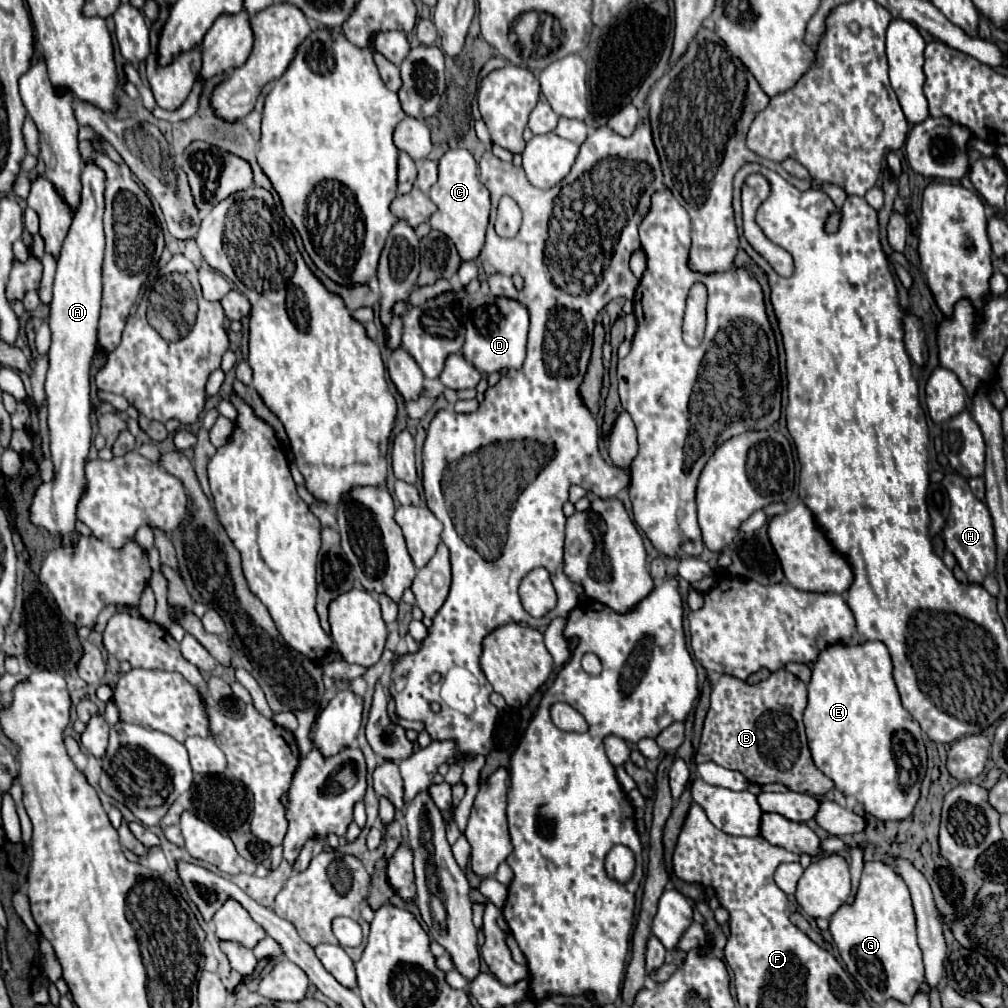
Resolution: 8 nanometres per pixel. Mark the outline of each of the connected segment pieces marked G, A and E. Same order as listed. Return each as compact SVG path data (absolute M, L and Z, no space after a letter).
M865 863L855 903L843 905L831 917L829 931L849 975L855 979L865 997L879 1005L887 999L897 999L901 1003L913 1001L925 981L921 951L915 935L915 913L907 885L887 863Z
M87 163L81 175L83 195L79 211L73 217L71 231L63 243L61 257L57 261L53 301L49 305L49 329L51 329L51 349L49 349L49 369L45 381L45 393L49 403L49 435L51 435L51 457L55 463L55 477L49 483L43 483L31 505L31 521L35 525L45 527L57 537L63 537L63 543L71 543L77 539L75 533L75 511L77 503L83 495L85 487L85 457L91 445L91 399L89 399L89 367L91 359L97 351L97 329L99 329L99 311L101 311L101 263L105 249L103 235L103 191L105 191L105 175L93 163Z
M867 641L849 647L833 645L819 655L809 683L809 705L803 721L813 761L817 769L833 781L835 789L843 795L853 795L867 815L881 821L901 821L913 813L927 771L927 755L919 723L915 723L911 713L901 705L893 681L891 655L881 641Z

